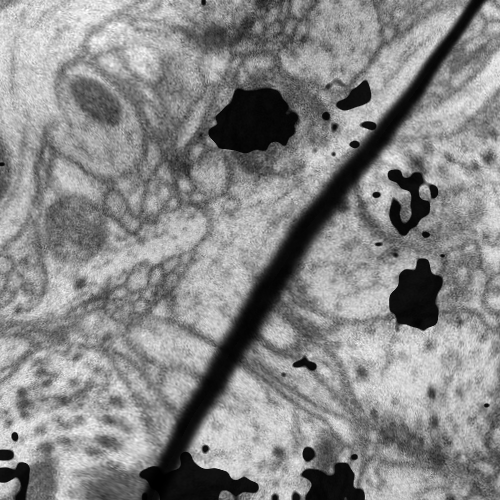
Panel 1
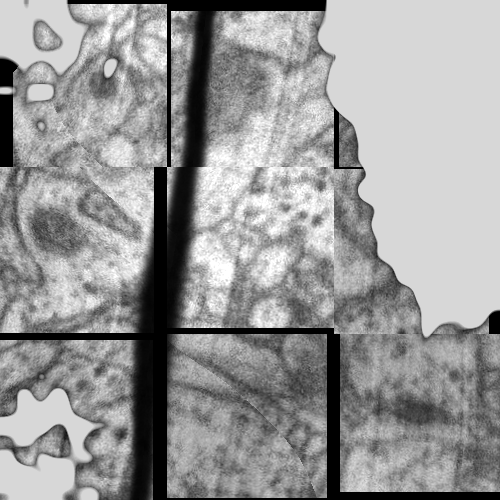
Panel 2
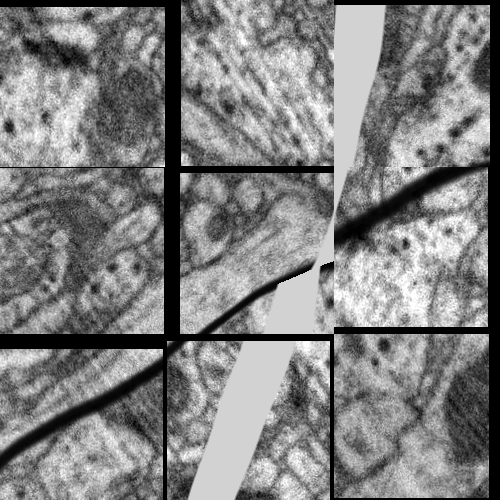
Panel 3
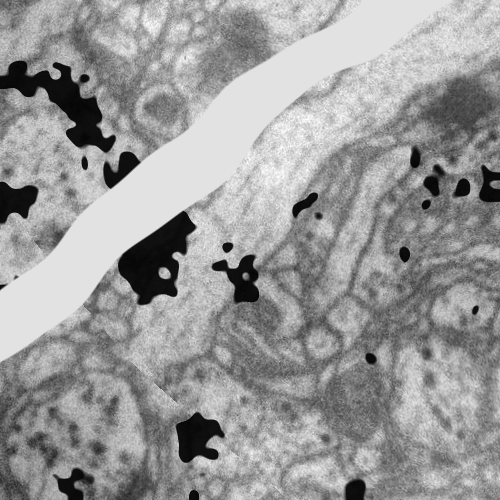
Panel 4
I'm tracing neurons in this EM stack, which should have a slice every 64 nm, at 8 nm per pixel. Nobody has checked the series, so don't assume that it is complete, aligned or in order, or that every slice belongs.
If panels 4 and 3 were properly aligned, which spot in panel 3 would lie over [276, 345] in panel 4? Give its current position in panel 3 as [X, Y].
[216, 187]

